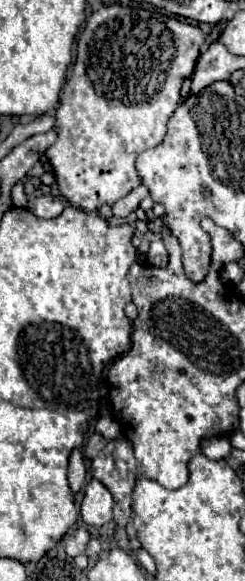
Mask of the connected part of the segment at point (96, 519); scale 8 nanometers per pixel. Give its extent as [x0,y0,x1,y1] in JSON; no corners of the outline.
[80,479,114,527]

